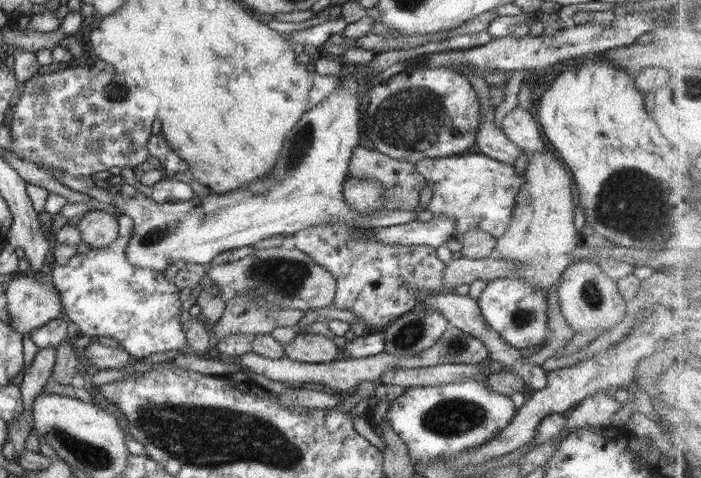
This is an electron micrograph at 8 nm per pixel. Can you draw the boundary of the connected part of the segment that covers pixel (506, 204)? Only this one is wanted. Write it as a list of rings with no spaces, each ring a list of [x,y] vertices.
[[[466,152],[444,158],[424,158],[414,163],[414,167],[432,188],[433,195],[427,204],[427,210],[433,216],[453,218],[455,236],[477,228],[495,239],[502,236],[512,218],[515,196],[520,185],[526,181],[524,176],[516,174],[514,166],[480,153]]]

